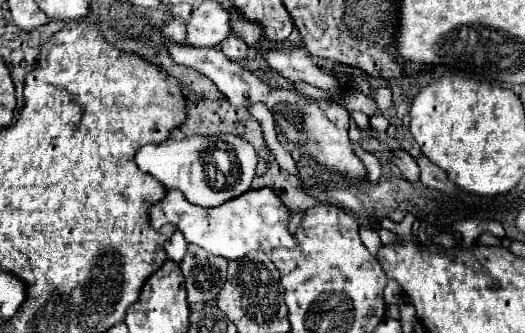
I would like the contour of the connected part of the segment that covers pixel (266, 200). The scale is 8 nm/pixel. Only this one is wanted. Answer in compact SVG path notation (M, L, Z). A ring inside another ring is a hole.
M272 186L252 188L216 208L194 206L178 190L170 190L164 196L164 200L150 208L150 224L156 230L166 222L172 222L184 234L186 242L198 244L208 254L222 256L226 260L240 260L252 250L274 250L278 246L296 248L298 242L288 232L288 218L290 210L284 206L284 202Z

